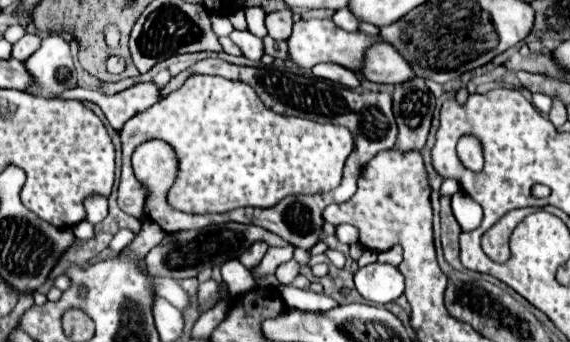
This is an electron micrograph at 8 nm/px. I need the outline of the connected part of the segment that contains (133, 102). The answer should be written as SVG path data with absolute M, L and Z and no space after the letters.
M149 82L149 84L135 84L119 94L105 96L95 90L85 88L71 88L61 92L57 98L69 98L69 100L81 100L81 102L93 102L97 104L105 114L113 130L121 130L121 126L135 114L151 108L161 100L161 86Z

